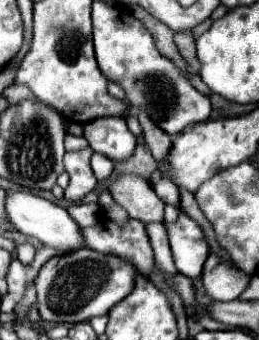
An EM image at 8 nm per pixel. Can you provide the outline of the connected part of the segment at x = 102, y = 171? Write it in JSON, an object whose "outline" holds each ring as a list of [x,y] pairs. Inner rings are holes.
{"outline":[[[94,153],[92,155],[92,171],[94,171],[94,175],[96,175],[96,179],[100,183],[104,183],[110,177],[112,169],[114,169],[114,163],[108,157],[104,157],[100,153]]]}

